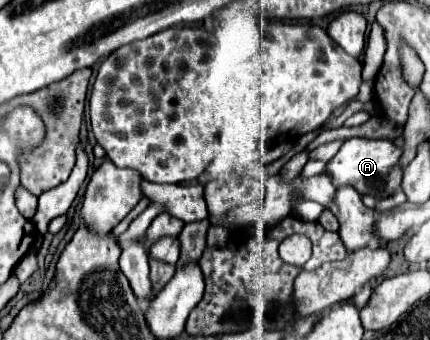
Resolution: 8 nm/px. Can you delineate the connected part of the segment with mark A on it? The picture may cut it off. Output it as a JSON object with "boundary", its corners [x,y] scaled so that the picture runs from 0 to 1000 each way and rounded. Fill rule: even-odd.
{"boundary":[[[809,406],[786,453],[763,476],[758,500],[772,512],[777,547],[809,541],[837,571],[860,571],[874,582],[912,576],[935,541],[930,494],[930,435],[912,412],[856,412],[856,406]]]}

